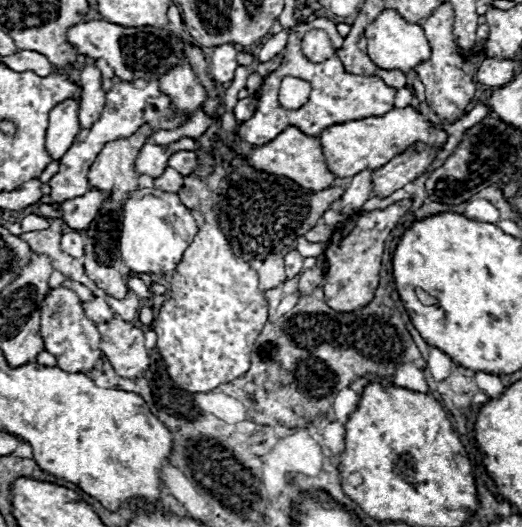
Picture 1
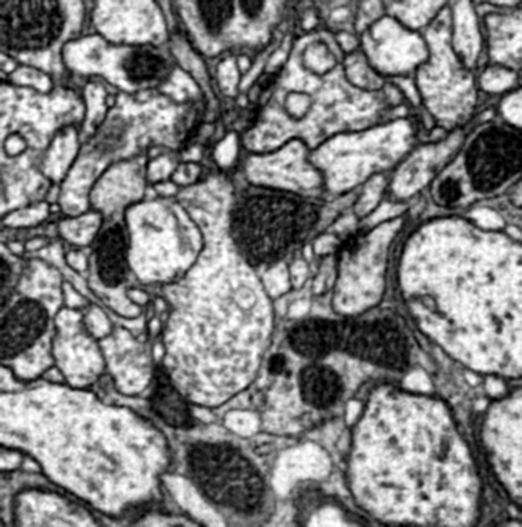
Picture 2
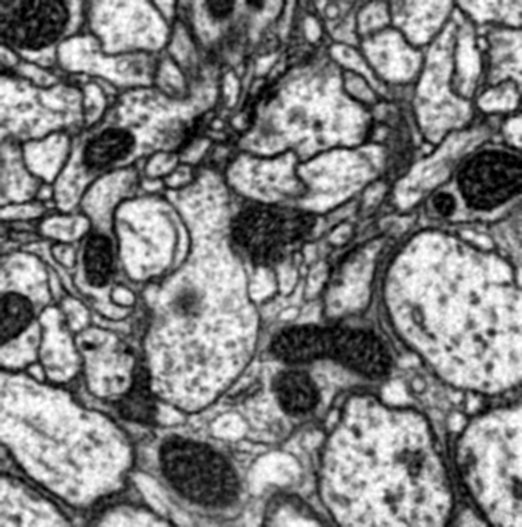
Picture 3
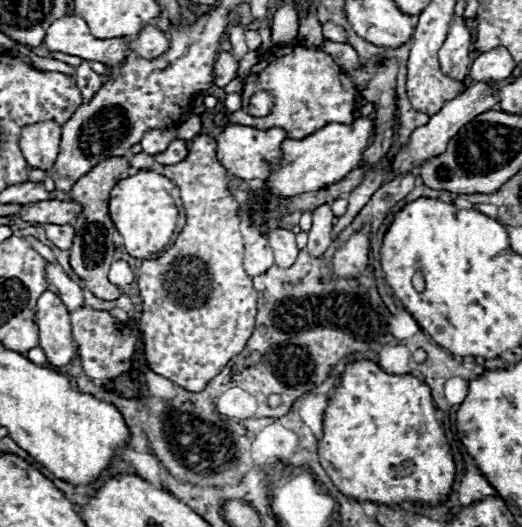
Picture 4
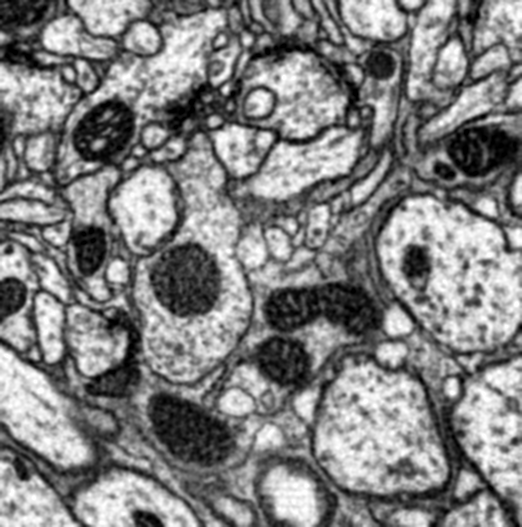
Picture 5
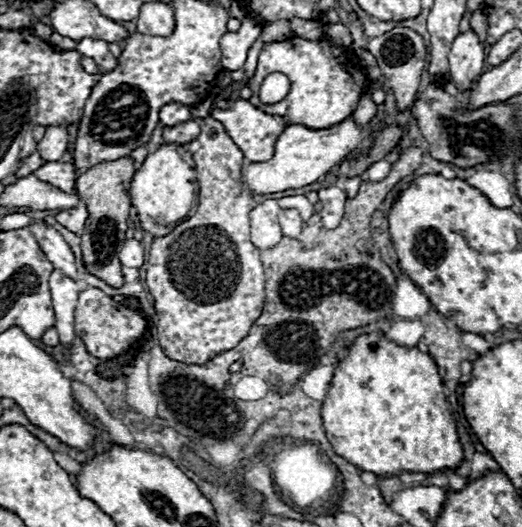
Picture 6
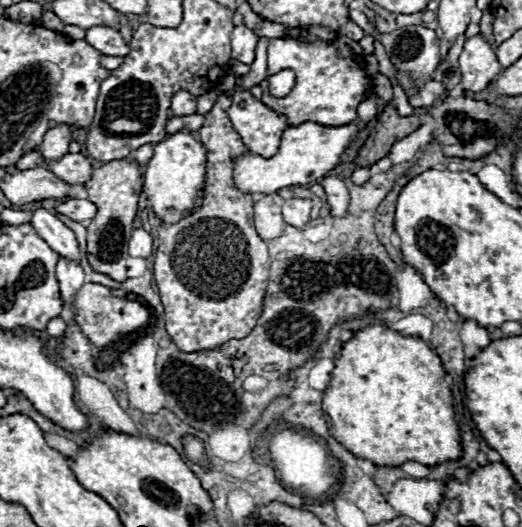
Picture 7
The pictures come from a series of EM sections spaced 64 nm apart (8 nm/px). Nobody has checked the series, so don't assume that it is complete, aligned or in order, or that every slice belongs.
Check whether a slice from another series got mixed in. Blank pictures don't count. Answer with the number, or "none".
none

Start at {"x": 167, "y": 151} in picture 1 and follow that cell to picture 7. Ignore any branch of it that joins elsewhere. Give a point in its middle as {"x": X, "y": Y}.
{"x": 182, "y": 104}

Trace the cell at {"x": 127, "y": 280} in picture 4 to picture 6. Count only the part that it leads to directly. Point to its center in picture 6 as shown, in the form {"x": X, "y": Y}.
{"x": 132, "y": 255}

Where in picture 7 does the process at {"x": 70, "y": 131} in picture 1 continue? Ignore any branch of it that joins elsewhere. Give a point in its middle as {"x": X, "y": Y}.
{"x": 57, "y": 141}

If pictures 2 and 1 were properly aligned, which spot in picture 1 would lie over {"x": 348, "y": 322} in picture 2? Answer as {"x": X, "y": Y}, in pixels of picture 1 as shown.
{"x": 338, "y": 311}

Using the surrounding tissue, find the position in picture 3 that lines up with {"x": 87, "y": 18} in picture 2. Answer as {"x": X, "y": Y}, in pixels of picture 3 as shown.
{"x": 93, "y": 18}

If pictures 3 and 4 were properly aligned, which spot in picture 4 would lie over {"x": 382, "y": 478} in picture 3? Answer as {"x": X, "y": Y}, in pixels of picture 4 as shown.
{"x": 390, "y": 451}

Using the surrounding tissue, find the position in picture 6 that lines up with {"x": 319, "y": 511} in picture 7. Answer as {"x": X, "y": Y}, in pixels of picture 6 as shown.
{"x": 312, "y": 515}

